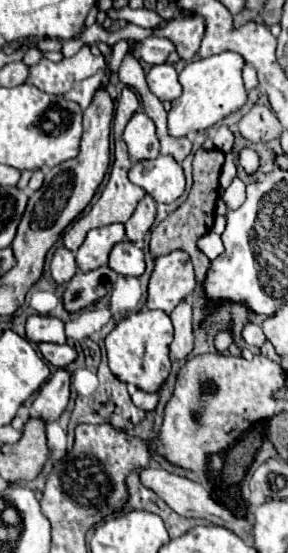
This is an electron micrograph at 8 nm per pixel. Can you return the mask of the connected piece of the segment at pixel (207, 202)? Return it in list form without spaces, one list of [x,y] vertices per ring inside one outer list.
[[[198,150],[194,154],[194,162],[192,162],[192,176],[194,176],[194,184],[192,190],[188,192],[186,202],[174,210],[172,214],[168,214],[168,218],[164,222],[160,222],[154,230],[152,230],[152,240],[150,240],[150,252],[154,258],[164,256],[168,252],[174,250],[184,250],[190,258],[192,258],[192,266],[196,270],[196,280],[202,282],[208,268],[210,268],[210,260],[198,250],[198,240],[212,230],[214,226],[214,218],[216,218],[216,200],[218,200],[218,176],[220,176],[220,168],[224,164],[224,154],[220,150]]]

